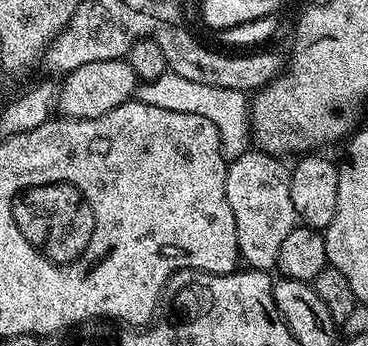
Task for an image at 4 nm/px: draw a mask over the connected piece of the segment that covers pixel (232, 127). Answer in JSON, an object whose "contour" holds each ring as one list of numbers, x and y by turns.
{"contour":[[168,71,161,74,161,78,148,80,142,85,141,99,145,104,161,106,161,110,177,110,181,114,201,114,201,118,209,118,209,122,217,126,223,155,228,161,241,158,241,154,245,154,252,147,248,93,225,90,221,86,205,86,202,82,192,82,189,78,181,78,181,74]]}

